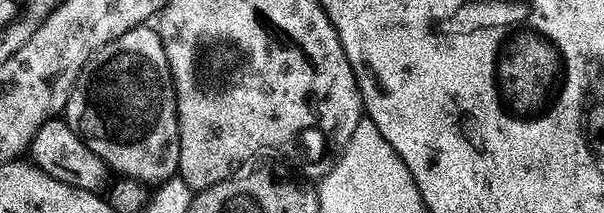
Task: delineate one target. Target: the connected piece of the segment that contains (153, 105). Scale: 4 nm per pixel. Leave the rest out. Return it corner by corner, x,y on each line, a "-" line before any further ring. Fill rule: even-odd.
140,25
137,29
126,31
126,35
118,35
118,39
98,50
82,67
62,117
113,174
143,181
149,187
177,176
180,128
176,118
176,89
172,85
166,53
155,28

